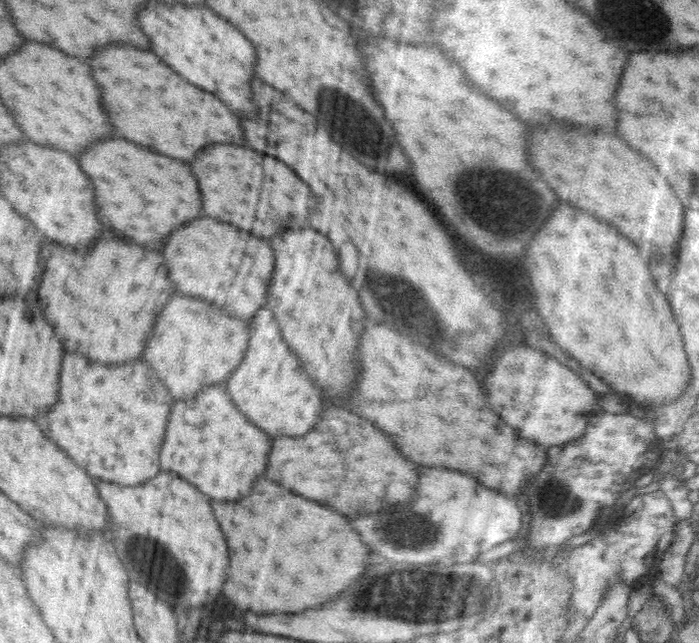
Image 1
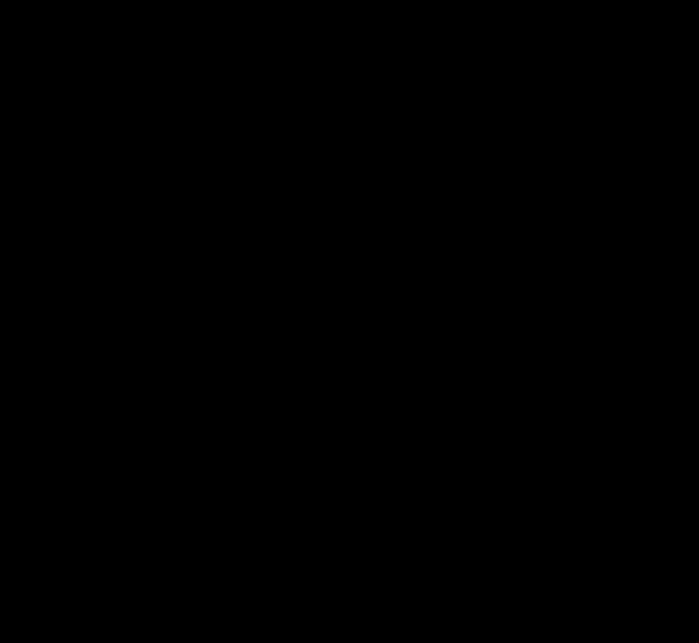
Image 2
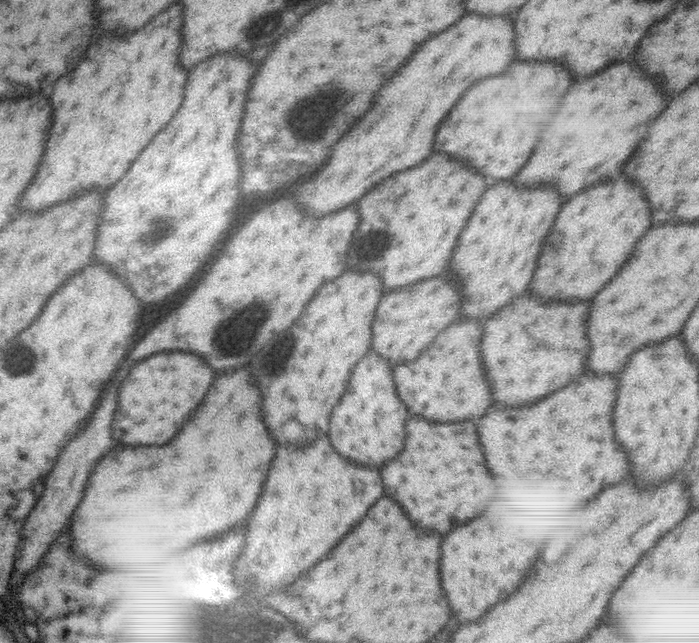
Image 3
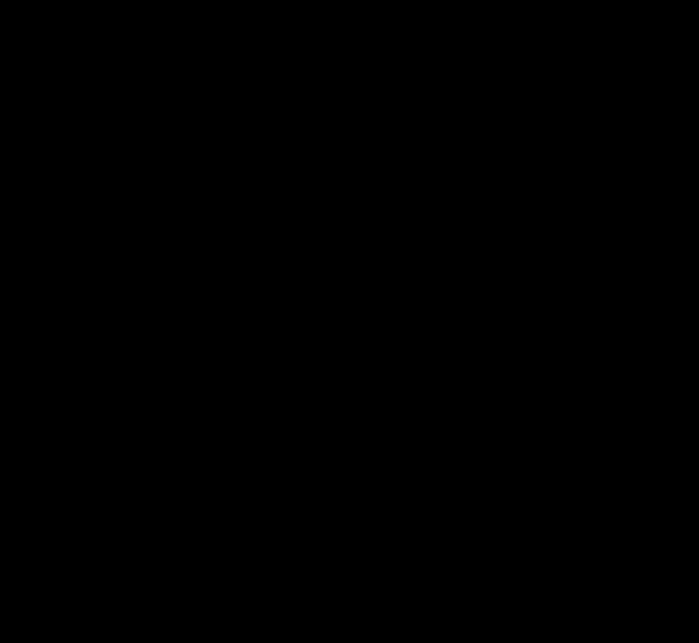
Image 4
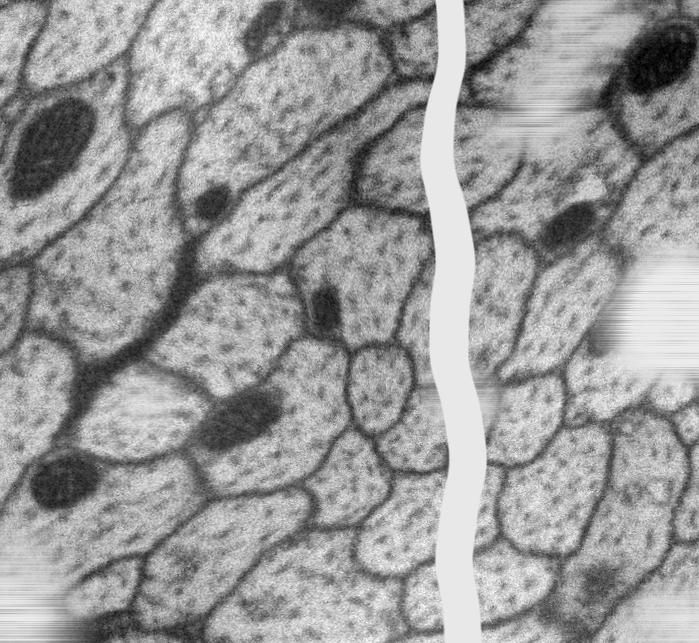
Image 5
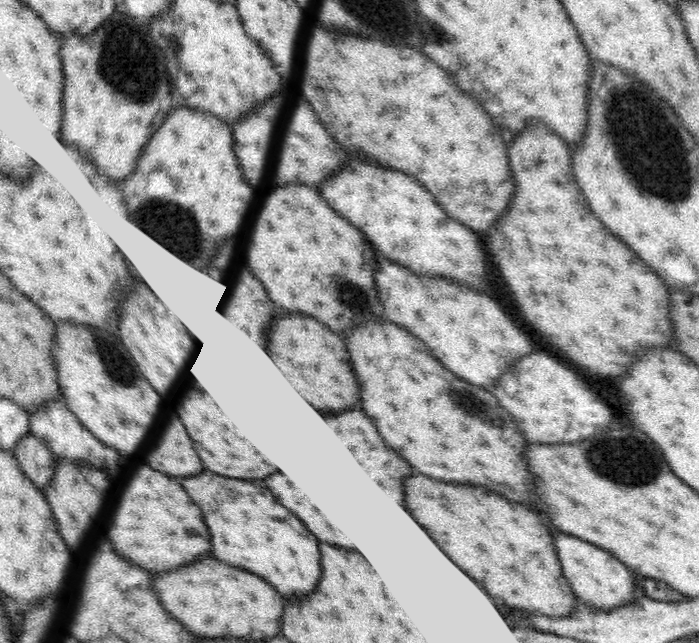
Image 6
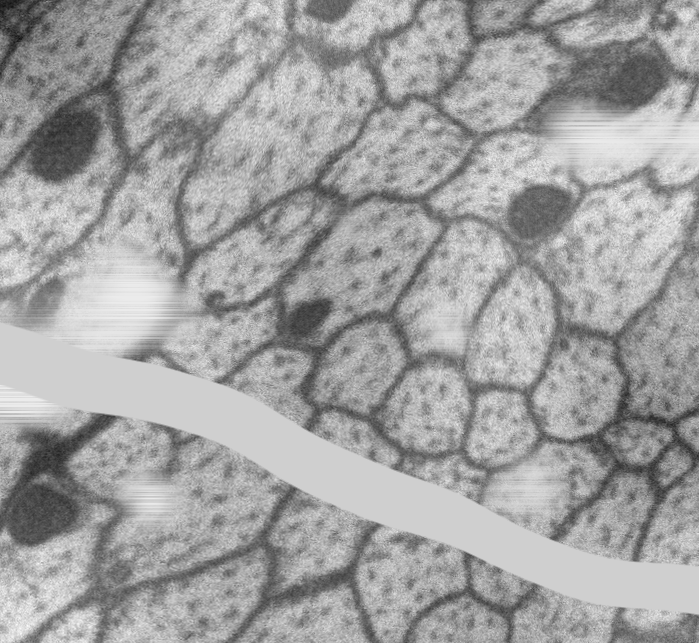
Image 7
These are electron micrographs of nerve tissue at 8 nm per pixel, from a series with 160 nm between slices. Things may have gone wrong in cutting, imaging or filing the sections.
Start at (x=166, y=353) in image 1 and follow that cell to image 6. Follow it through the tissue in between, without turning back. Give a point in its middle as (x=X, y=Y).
(x=226, y=447)

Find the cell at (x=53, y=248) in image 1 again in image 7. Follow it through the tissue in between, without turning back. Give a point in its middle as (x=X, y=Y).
(x=504, y=430)

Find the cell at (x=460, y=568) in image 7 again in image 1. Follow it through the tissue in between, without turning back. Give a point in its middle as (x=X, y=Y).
(x=205, y=441)

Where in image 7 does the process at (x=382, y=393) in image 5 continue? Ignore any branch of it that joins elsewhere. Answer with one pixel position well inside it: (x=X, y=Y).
(x=356, y=367)

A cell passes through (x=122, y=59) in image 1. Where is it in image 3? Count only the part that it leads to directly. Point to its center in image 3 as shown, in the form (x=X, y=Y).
(x=499, y=122)

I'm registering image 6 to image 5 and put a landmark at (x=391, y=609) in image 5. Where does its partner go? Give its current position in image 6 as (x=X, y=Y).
(x=284, y=606)

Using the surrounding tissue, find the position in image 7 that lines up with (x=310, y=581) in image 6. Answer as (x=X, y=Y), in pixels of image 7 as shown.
(x=380, y=599)

